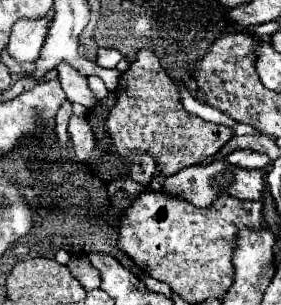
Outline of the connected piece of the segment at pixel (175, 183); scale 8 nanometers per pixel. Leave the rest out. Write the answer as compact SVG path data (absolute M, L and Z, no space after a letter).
M214 160L210 164L202 164L202 166L190 166L190 168L182 168L180 172L166 176L162 182L162 192L166 196L174 196L174 198L182 198L188 200L190 204L194 204L196 208L208 208L214 204L214 200L220 194L230 194L238 200L256 200L258 196L262 196L264 190L264 172L262 170L246 170L246 168L238 168L232 164L226 164L226 160Z

